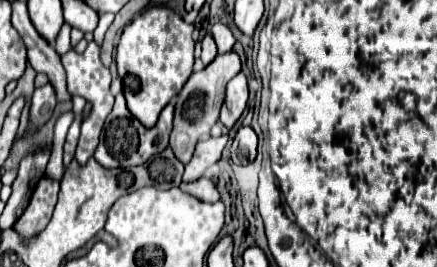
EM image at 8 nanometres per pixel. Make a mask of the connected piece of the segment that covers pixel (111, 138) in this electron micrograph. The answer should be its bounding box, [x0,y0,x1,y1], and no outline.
[94,95,174,169]

